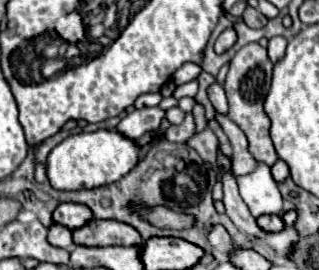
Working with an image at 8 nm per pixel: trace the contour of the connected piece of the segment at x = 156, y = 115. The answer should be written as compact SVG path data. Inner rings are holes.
M150 107L150 109L132 111L132 113L128 113L128 115L118 123L116 131L122 133L124 137L136 141L136 139L142 137L144 133L156 129L162 119L164 119L164 111L162 111L160 107Z

